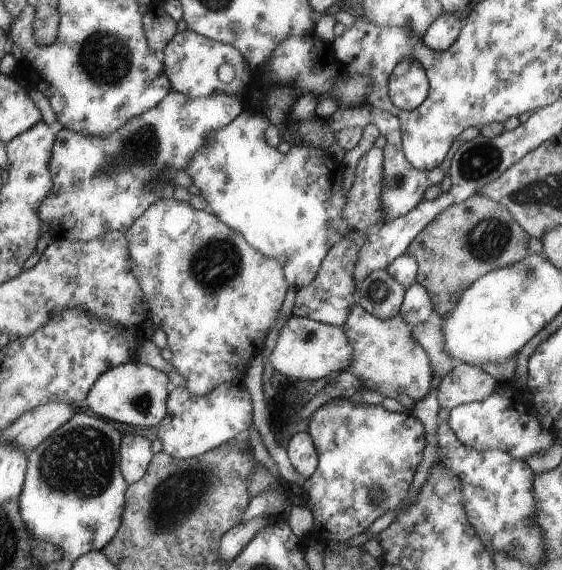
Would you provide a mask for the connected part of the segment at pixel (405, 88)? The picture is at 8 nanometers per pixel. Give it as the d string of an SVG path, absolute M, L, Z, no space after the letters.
M403 59L392 72L389 94L400 110L417 109L429 93L429 82L418 62Z

